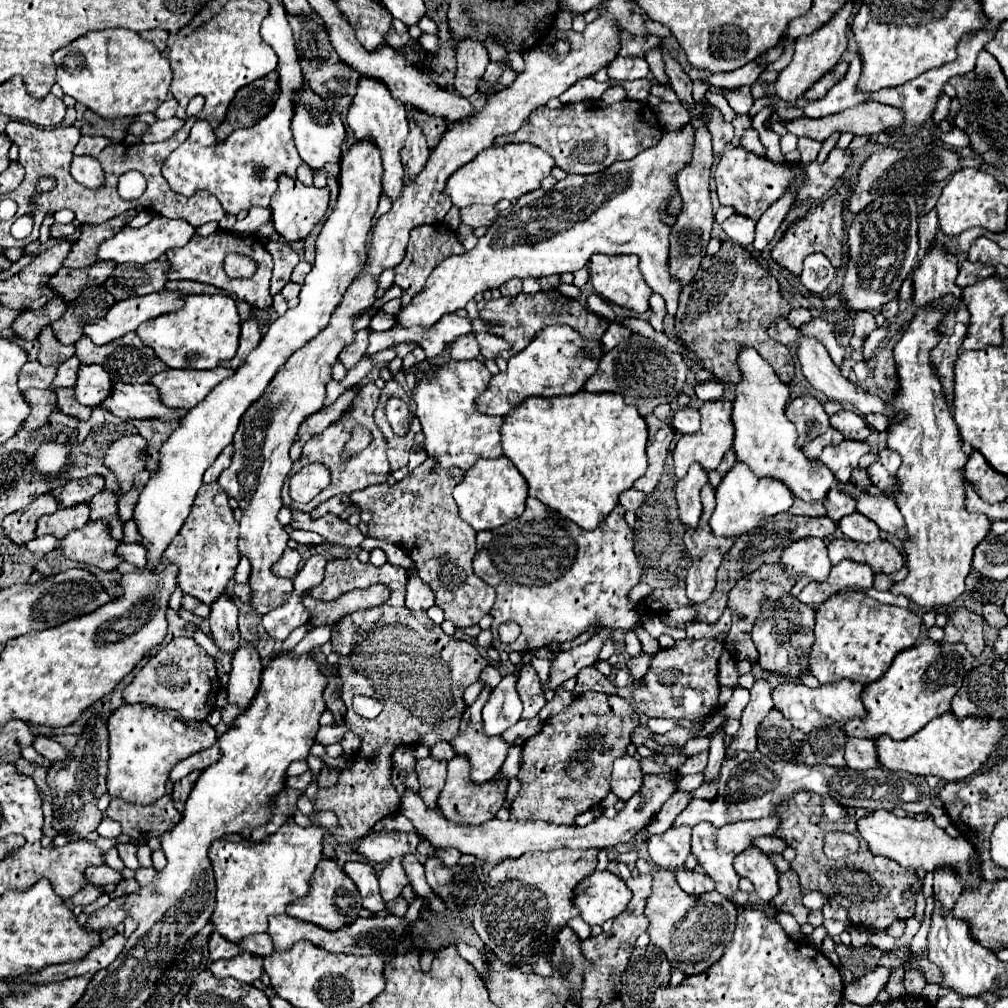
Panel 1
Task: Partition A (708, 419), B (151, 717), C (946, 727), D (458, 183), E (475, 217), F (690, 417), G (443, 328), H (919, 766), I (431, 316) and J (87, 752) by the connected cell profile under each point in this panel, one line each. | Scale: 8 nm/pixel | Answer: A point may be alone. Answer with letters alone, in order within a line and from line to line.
A
B
C H
D
E
F
G
I
J

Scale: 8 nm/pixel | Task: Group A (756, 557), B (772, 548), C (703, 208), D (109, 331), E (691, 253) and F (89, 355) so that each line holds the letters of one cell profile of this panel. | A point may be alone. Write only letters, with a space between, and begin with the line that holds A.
A B
C E
D
F

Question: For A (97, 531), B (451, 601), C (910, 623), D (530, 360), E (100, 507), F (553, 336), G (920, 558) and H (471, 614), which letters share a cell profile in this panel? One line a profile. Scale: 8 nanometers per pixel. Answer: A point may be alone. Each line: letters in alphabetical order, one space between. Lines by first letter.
A
B H
C
D F
E
G

